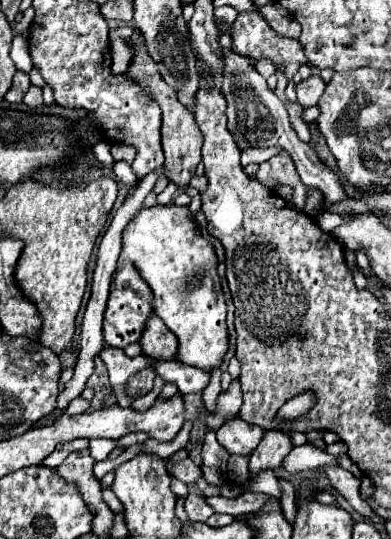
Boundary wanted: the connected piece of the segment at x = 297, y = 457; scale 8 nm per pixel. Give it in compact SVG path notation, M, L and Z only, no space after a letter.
M310 443L294 447L286 457L284 457L284 467L290 473L300 473L306 469L316 469L316 467L326 467L326 465L338 465L338 459L324 449L318 449Z

